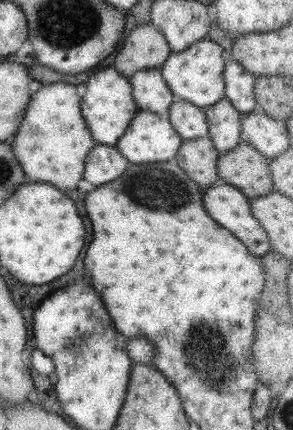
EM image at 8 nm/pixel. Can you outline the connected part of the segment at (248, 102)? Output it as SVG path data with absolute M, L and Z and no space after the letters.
M228 60L223 67L224 97L242 115L257 110L254 100L254 79L239 64Z

